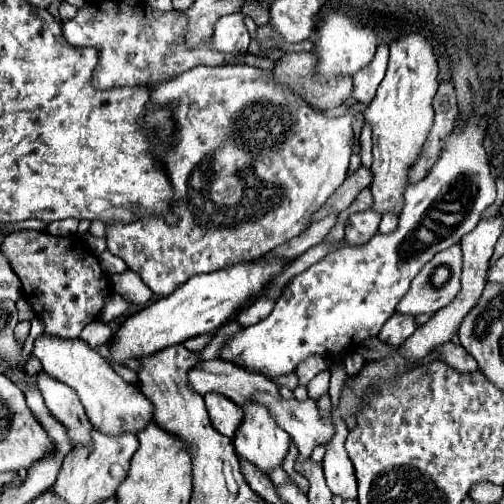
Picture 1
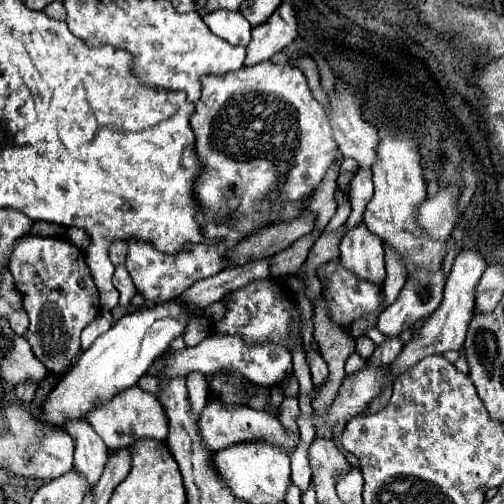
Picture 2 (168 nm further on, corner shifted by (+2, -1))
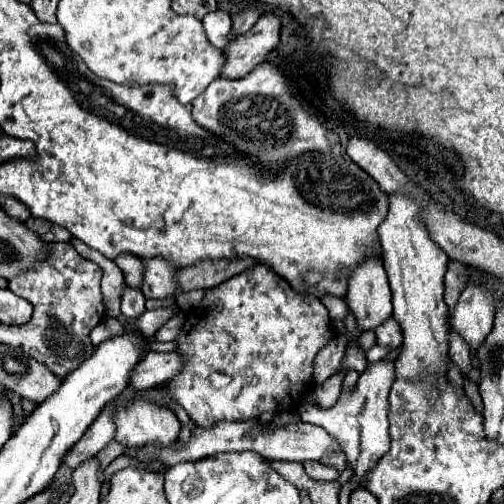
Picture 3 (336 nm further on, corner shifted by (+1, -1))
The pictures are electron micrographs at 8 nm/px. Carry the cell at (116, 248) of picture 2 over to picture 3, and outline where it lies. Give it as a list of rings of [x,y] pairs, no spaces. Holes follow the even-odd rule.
[[[122,253],[118,259],[114,259],[114,263],[122,269],[126,285],[140,289],[142,287],[142,275],[144,275],[144,263],[130,253]]]

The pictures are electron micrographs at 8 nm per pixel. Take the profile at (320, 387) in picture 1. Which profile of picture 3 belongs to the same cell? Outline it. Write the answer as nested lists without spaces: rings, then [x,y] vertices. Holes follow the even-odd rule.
[[[336,373],[330,379],[326,379],[322,385],[314,387],[316,405],[326,409],[326,407],[332,407],[338,401],[338,397],[342,393],[342,377],[344,377],[342,373]]]

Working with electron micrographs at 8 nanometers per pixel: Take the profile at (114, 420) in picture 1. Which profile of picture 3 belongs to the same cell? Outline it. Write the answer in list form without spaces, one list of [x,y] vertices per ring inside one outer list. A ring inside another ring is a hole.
[[[142,397],[126,401],[118,407],[116,441],[126,447],[158,445],[168,447],[176,443],[180,433],[180,421],[174,411],[154,405]]]

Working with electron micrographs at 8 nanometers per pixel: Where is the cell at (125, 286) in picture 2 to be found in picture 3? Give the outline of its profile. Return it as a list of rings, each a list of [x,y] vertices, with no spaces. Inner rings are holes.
[[[126,287],[124,295],[122,295],[122,315],[138,319],[146,311],[144,303],[146,303],[146,297],[144,297],[142,291]]]

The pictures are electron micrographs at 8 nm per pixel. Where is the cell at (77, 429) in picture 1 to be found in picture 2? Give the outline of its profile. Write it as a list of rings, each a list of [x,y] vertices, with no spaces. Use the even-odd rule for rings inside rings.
[[[69,419],[69,423],[61,427],[75,441],[75,469],[85,475],[91,485],[95,485],[107,463],[107,445],[85,419]]]

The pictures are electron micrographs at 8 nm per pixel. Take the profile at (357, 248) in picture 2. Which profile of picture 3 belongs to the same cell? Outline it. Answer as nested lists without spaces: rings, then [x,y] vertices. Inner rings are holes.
[[[370,255],[352,271],[346,303],[356,317],[358,331],[376,329],[392,317],[392,293],[382,259]]]

